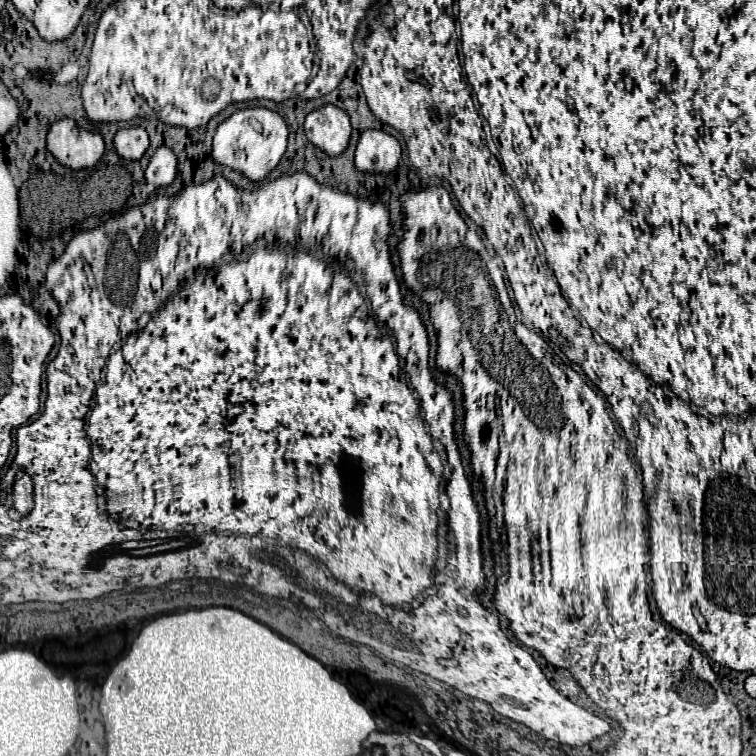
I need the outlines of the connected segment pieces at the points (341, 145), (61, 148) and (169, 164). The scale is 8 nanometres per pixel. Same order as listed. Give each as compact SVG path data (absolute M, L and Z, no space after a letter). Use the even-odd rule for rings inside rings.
M328 104L306 116L304 132L306 138L328 156L340 156L348 148L352 124L342 108Z
M70 118L58 120L50 126L46 144L52 156L72 170L92 168L104 154L102 136L96 132L80 130Z
M160 146L156 150L156 154L152 156L148 168L146 168L146 182L154 184L156 188L170 186L174 182L176 174L178 174L178 158L176 158L176 154L170 148Z

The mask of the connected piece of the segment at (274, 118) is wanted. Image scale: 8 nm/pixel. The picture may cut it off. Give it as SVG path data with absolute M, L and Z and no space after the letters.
M244 108L236 110L228 120L224 120L216 134L212 146L212 158L218 164L230 166L232 170L242 172L250 180L266 178L280 162L288 144L288 126L284 118L266 108Z

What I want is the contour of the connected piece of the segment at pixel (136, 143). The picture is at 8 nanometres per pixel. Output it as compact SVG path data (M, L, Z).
M122 128L114 136L116 152L126 160L140 160L148 150L148 134L144 128Z

